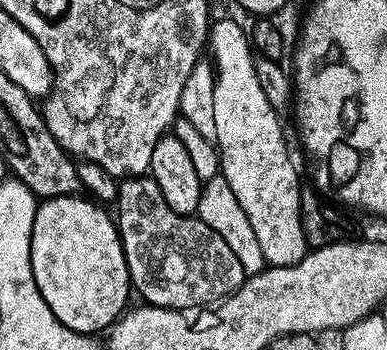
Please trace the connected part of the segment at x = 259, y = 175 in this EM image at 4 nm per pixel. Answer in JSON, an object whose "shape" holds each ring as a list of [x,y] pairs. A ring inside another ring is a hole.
{"shape":[[[223,18],[216,23],[214,21],[209,28],[207,44],[210,52],[211,50],[213,52],[213,54],[211,54],[211,58],[216,69],[213,92],[213,114],[216,115],[217,138],[213,143],[218,149],[221,175],[225,178],[225,182],[229,182],[229,190],[233,190],[233,195],[237,197],[237,202],[241,202],[241,210],[245,210],[245,218],[249,218],[249,226],[253,226],[253,234],[257,234],[257,242],[261,245],[261,252],[265,254],[268,265],[273,268],[293,266],[297,262],[301,262],[301,258],[307,255],[309,249],[305,242],[305,234],[301,230],[301,202],[299,201],[301,185],[299,185],[299,172],[295,169],[295,164],[291,161],[290,154],[287,153],[287,140],[283,137],[283,128],[280,122],[282,119],[269,105],[269,100],[265,97],[265,92],[261,88],[261,82],[257,79],[255,52],[250,37],[248,36],[248,33],[246,36],[244,28],[239,23],[229,18]]]}

